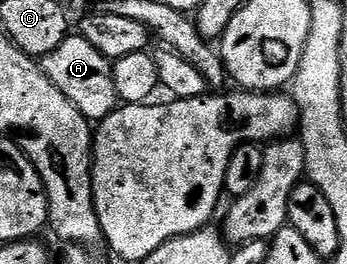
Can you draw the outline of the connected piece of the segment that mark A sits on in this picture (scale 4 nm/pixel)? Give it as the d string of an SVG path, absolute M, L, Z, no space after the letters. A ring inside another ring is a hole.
M79 35L66 37L65 42L59 48L51 51L46 57L40 58L39 64L47 75L47 79L51 79L51 83L55 83L55 87L59 87L59 91L63 91L63 95L67 95L67 99L71 99L71 103L75 103L77 110L90 123L104 121L105 118L113 114L114 109L118 108L119 102L113 78L113 62L108 61L103 55L99 55L99 51L95 51L95 47L91 47L91 43L87 43L87 39L83 39Z

